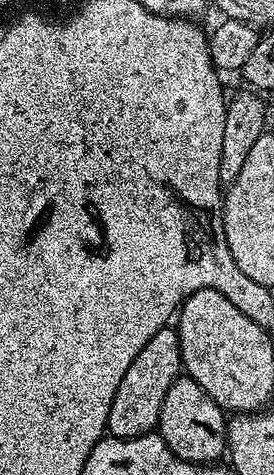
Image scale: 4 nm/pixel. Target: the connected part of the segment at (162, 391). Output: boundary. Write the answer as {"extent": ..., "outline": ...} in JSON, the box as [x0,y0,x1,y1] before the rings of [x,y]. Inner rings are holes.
{"extent":[106,327,183,437],"outline":[[[167,327],[156,331],[148,343],[144,343],[144,351],[136,355],[132,367],[128,367],[124,379],[120,379],[120,387],[116,387],[116,399],[112,399],[112,411],[108,411],[106,424],[111,437],[143,437],[158,428],[160,407],[164,407],[164,395],[168,395],[168,387],[183,372],[182,352],[178,330]]]}

